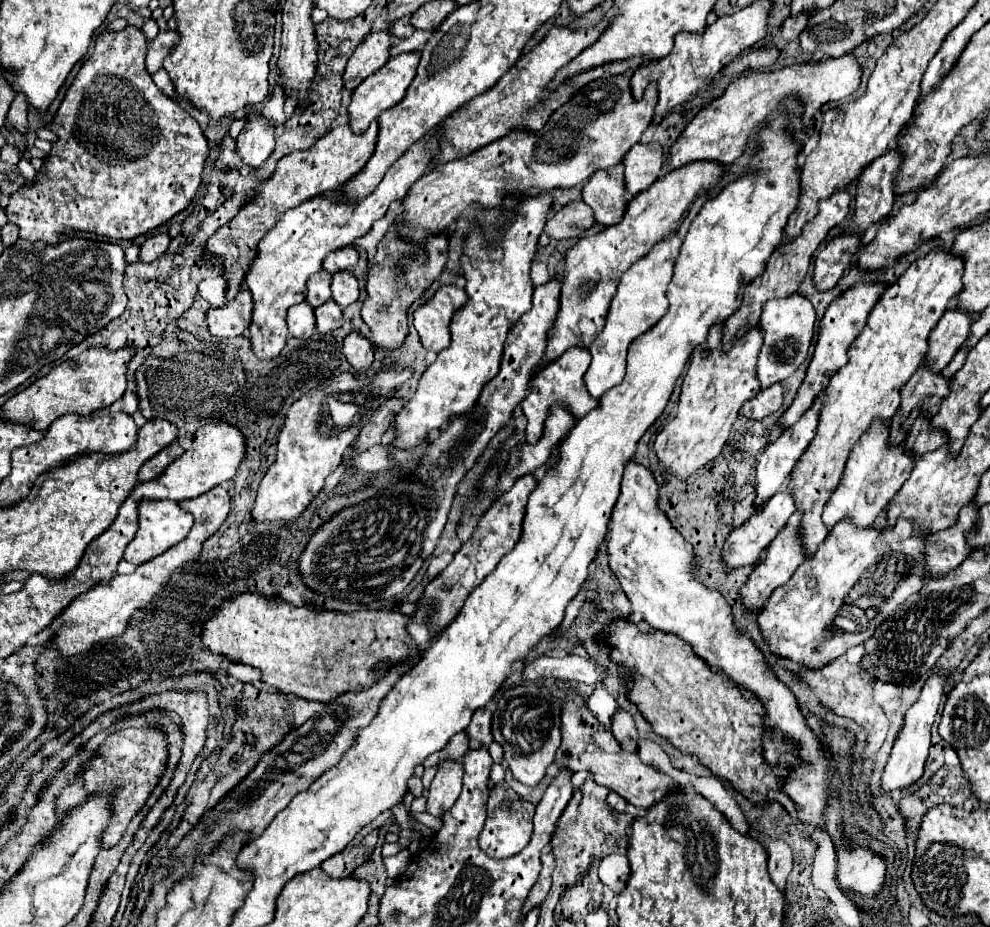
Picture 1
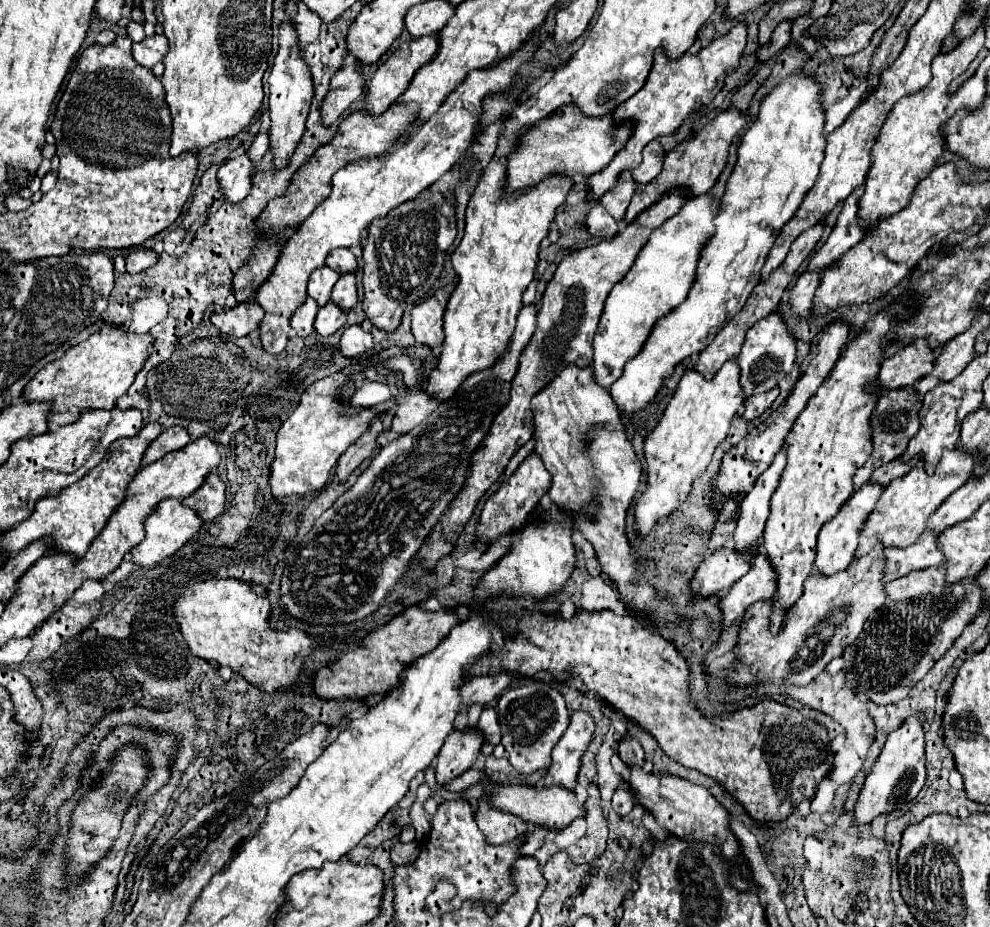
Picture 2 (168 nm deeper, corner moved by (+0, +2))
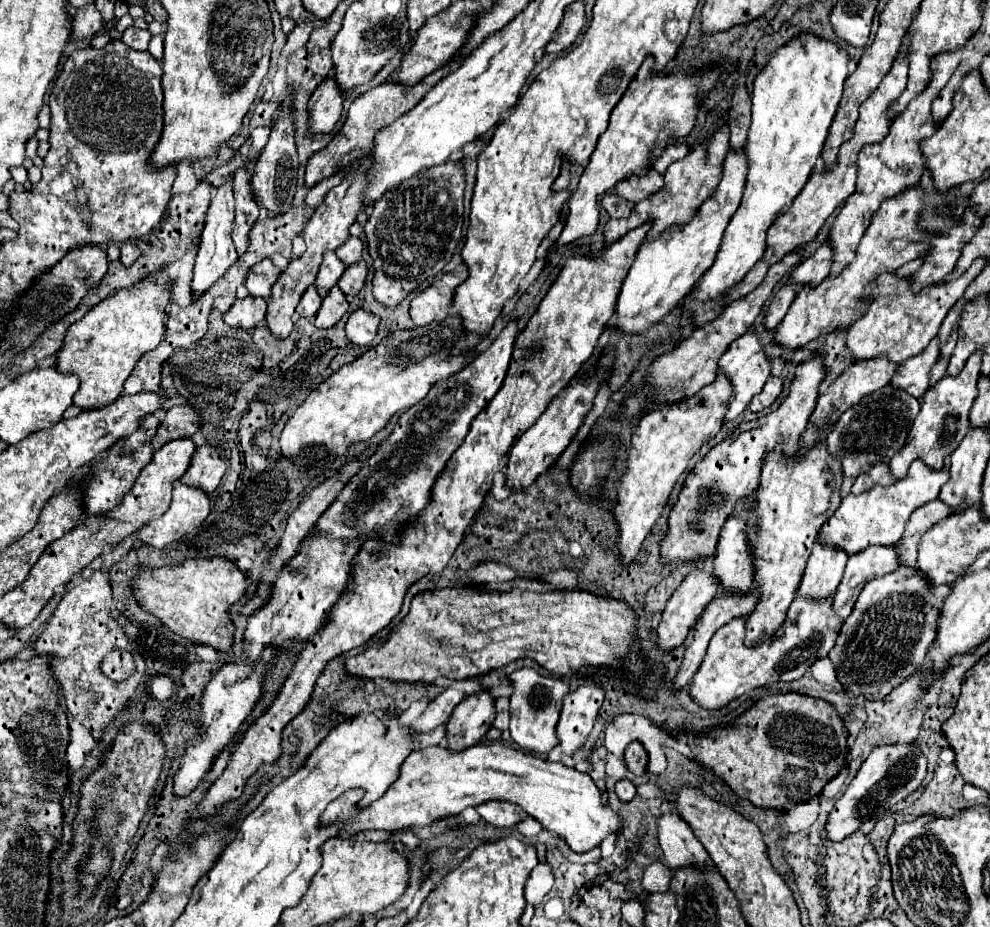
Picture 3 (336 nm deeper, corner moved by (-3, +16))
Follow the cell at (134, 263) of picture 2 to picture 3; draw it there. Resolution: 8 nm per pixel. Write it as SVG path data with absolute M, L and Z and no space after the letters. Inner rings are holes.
M134 242L120 244L120 262L122 262L122 266L130 266L140 254L142 252L140 252L140 248Z

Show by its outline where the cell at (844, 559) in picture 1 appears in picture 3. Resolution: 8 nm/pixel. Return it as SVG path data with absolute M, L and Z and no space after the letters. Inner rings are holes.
M796 598L788 610L788 618L778 630L776 636L772 636L768 642L758 644L756 648L744 646L744 634L746 634L746 618L732 620L730 624L722 626L710 640L708 652L702 660L702 666L692 678L690 684L690 698L708 710L720 710L728 706L734 698L760 688L768 686L772 682L792 682L804 676L804 672L820 658L826 658L830 648L834 646L834 640L840 630L838 620L834 620L832 610L832 598L830 600L808 600L808 598Z

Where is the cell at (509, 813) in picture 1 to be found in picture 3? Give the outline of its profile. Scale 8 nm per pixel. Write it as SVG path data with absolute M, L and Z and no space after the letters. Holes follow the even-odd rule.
M492 800L486 804L476 806L478 814L482 816L482 820L486 820L492 826L498 828L510 828L516 826L518 822L522 822L528 814L524 812L524 808L512 804L512 802L502 802L502 800Z

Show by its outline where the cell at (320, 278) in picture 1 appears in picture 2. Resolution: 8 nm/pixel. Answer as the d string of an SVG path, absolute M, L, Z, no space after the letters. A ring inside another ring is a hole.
M321 266L317 268L311 278L309 278L309 288L307 288L307 294L319 304L319 306L325 306L331 298L331 290L335 286L335 282L339 280L339 272L331 270L329 266Z

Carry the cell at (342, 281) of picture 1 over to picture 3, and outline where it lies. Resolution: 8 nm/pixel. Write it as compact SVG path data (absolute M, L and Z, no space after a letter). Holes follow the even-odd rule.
M366 262L352 264L352 266L346 268L346 272L342 274L342 278L338 280L338 286L340 286L340 290L342 290L346 296L356 296L356 294L364 288L366 276L368 276L368 266L366 266Z

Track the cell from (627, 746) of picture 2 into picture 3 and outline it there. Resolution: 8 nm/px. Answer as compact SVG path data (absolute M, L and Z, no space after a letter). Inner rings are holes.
M640 742L628 744L628 748L626 748L626 752L624 752L624 760L626 760L628 770L630 770L634 776L646 774L648 754L646 754L646 750L644 750L644 746L642 746Z

